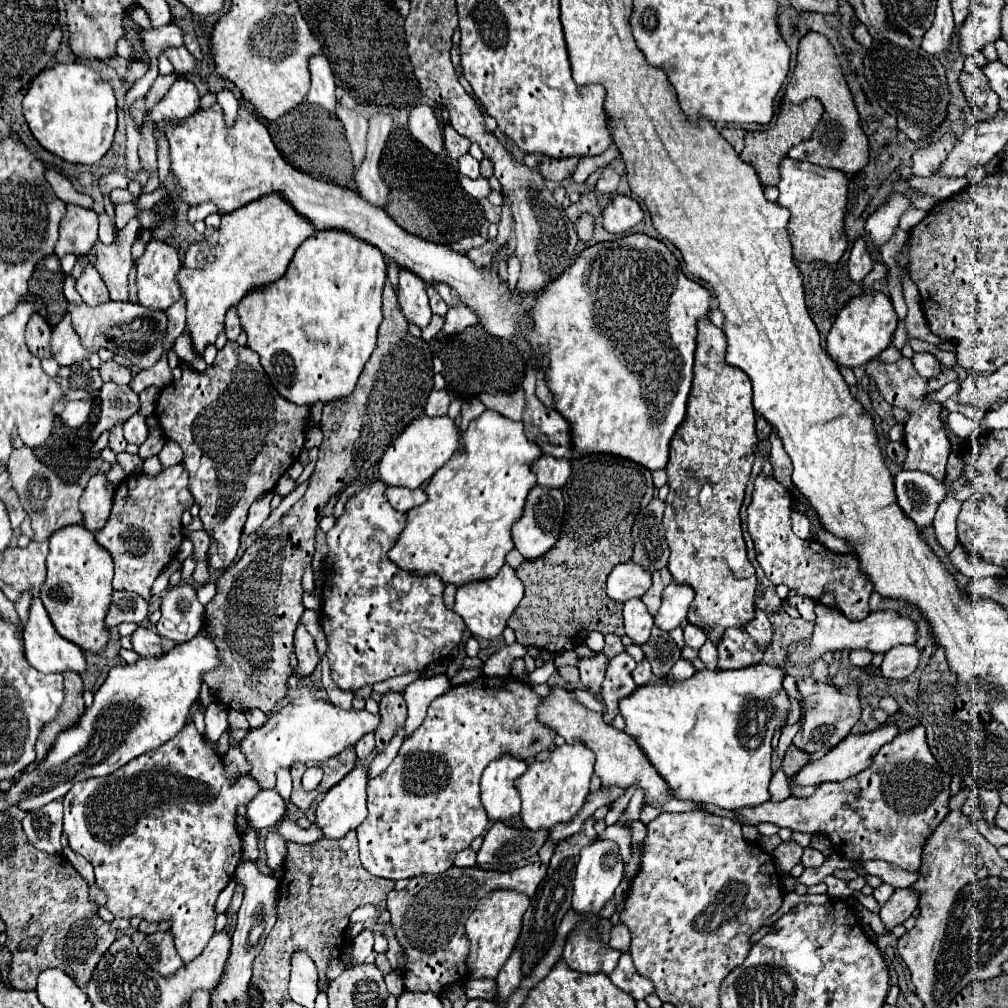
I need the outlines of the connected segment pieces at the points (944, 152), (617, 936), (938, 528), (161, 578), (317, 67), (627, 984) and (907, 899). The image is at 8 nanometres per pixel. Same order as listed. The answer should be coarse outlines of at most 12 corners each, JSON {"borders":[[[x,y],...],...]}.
{"borders":[[[955,135],[913,153],[913,175],[931,177],[955,147]],[[613,927],[609,945],[621,953],[629,951],[629,929]],[[947,499],[933,519],[935,541],[951,553],[957,545],[955,519],[961,505]],[[164,569],[151,589],[152,595],[159,595],[169,585],[171,571]],[[323,53],[309,59],[307,101],[335,111],[335,79]],[[621,957],[621,967],[609,973],[613,985],[637,1001],[655,993],[649,979],[641,977]],[[895,889],[881,907],[887,929],[903,923],[917,909],[915,889]]]}

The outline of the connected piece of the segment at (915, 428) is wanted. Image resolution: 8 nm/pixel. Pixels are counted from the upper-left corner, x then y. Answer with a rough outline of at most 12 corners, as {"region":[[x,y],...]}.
{"region":[[911,359],[865,371],[887,403],[909,411],[905,469],[943,481],[951,453],[941,405],[927,395],[957,379],[923,379]]}

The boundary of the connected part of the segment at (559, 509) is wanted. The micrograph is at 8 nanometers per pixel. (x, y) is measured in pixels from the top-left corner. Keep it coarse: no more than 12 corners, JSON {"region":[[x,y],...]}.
{"region":[[535,485],[511,527],[525,559],[547,553],[563,523],[559,489]]}

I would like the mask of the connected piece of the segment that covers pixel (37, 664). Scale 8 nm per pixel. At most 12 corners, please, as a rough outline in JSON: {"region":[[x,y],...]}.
{"region":[[39,597],[23,627],[41,673],[83,673],[83,651],[57,635]]}

